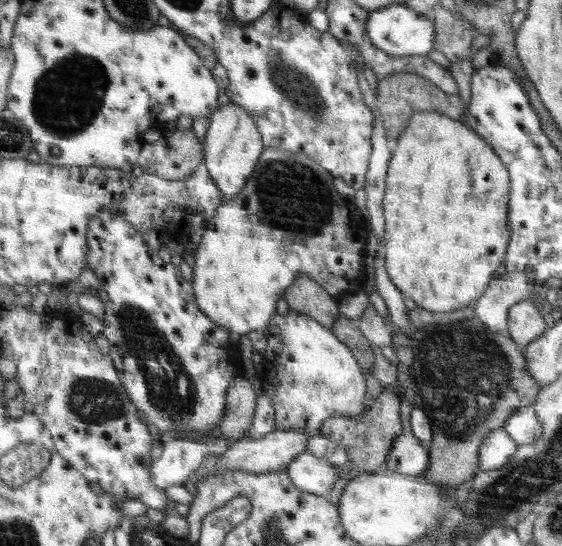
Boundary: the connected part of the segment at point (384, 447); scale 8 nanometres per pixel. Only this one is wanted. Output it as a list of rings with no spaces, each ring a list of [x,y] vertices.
[[[383,390],[361,418],[356,419],[358,425],[353,425],[346,416],[330,417],[326,420],[326,428],[322,428],[322,435],[330,437],[330,441],[345,447],[349,454],[349,461],[364,474],[380,471],[390,457],[390,451],[396,437],[402,435],[402,420],[400,420],[401,399],[397,393]]]

